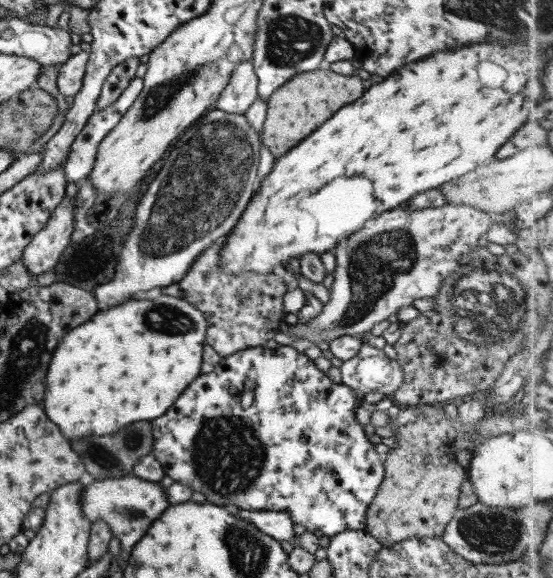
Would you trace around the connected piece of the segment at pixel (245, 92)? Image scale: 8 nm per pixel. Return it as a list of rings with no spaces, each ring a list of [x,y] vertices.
[[[241,61],[230,74],[228,83],[218,94],[214,109],[244,114],[257,96],[257,77],[249,61]]]

